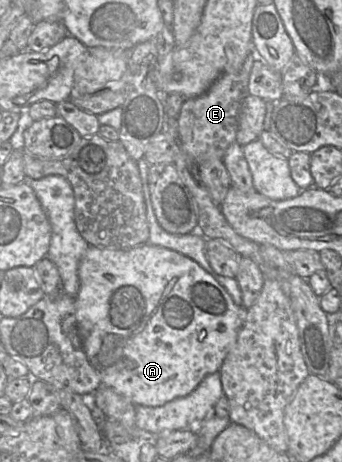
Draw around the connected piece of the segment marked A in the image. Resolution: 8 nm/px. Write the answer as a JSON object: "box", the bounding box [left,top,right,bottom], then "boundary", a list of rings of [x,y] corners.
{"box":[75,243,246,407],"boundary":[[[146,243],[130,249],[109,249],[90,246],[78,267],[79,291],[75,296],[76,319],[83,349],[91,365],[98,372],[102,386],[113,389],[135,405],[158,407],[176,398],[190,394],[203,380],[220,367],[234,343],[244,322],[246,309],[237,306],[228,292],[198,263],[179,252]]]}

